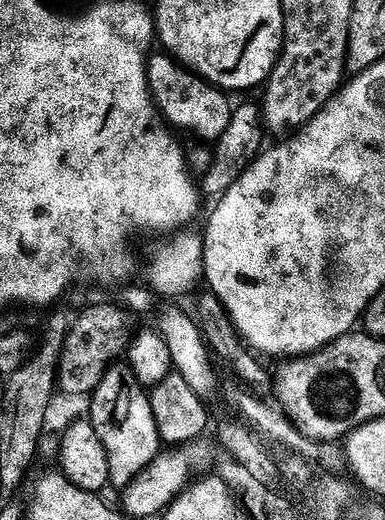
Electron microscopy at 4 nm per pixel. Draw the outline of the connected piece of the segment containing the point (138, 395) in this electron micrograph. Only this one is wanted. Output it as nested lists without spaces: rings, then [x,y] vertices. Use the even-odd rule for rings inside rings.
[[[114,364],[103,376],[99,388],[94,390],[89,403],[88,421],[92,422],[103,448],[107,452],[109,486],[124,488],[139,477],[162,453],[163,443],[146,387],[136,378],[128,364]]]

